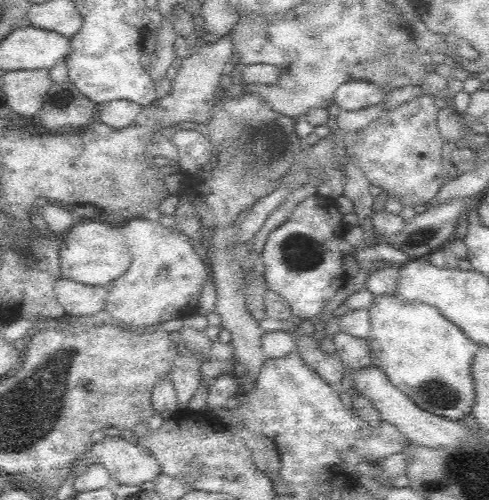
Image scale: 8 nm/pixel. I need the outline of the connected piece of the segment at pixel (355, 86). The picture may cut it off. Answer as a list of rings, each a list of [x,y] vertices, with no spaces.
[[[351,80],[345,81],[336,89],[334,103],[341,110],[357,111],[381,103],[385,95],[388,93],[378,85],[365,80]]]

